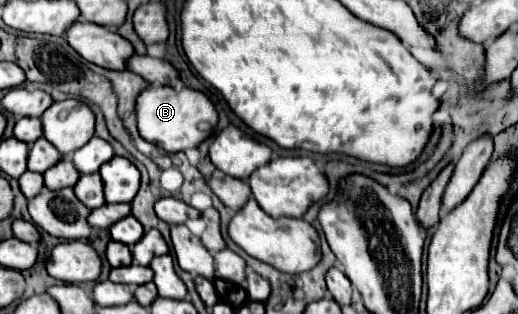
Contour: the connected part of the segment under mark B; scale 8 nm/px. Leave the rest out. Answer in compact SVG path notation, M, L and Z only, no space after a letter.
M148 85L138 97L136 97L136 119L138 119L138 131L140 135L168 151L168 153L178 153L184 151L188 147L198 147L208 133L198 129L200 121L208 121L208 123L216 123L216 109L212 105L212 101L194 89L182 87L182 89L174 89L168 85Z

